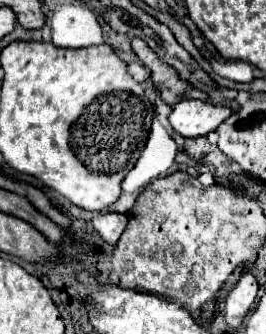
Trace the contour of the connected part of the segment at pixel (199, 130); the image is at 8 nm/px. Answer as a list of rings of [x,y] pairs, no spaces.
[[[183,100],[177,106],[173,106],[169,122],[179,136],[197,138],[217,130],[219,124],[229,116],[231,108],[227,106],[213,106],[201,100]]]

